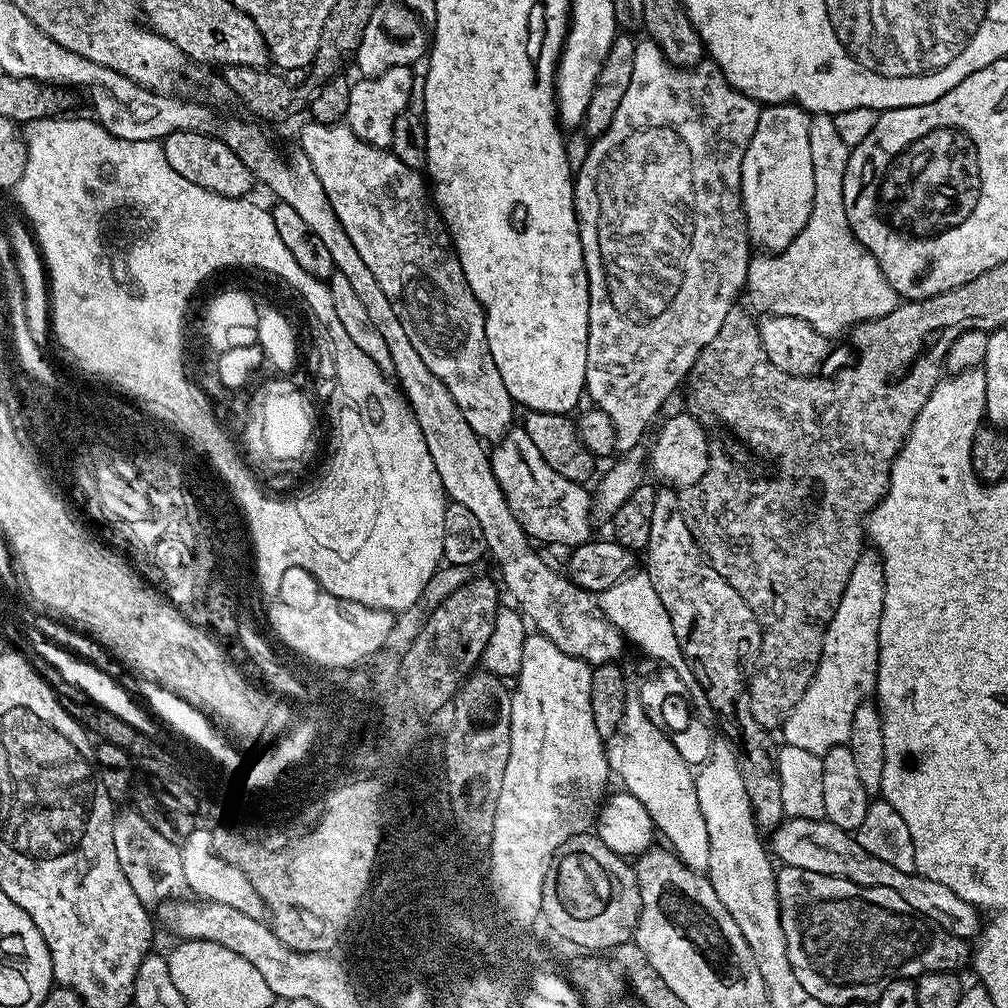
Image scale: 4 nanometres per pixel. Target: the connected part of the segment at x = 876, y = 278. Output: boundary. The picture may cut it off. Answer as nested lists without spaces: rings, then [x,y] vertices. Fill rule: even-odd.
[[[875,108],[846,110],[833,117],[823,114],[811,117],[809,140],[814,168],[813,210],[805,228],[785,249],[775,254],[765,255],[765,260],[753,259],[749,263],[746,292],[747,295],[752,295],[751,307],[757,313],[769,316],[791,314],[794,318],[808,321],[810,326],[814,326],[814,330],[830,338],[839,328],[846,327],[847,329],[849,326],[862,324],[866,320],[877,320],[890,314],[896,308],[898,297],[894,286],[886,282],[886,274],[882,274],[874,254],[867,252],[856,241],[856,235],[850,230],[846,210],[840,198],[840,182],[846,174],[849,151],[856,148],[858,142],[862,142],[862,138],[870,134],[870,130],[874,130],[879,117],[880,112]]]

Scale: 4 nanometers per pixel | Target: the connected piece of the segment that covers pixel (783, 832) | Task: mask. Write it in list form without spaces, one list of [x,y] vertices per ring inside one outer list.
[[[785,819],[780,827],[771,833],[770,848],[781,865],[846,878],[867,888],[894,890],[902,894],[902,898],[906,898],[906,902],[910,902],[916,912],[955,936],[975,937],[981,927],[982,920],[976,917],[977,905],[958,898],[958,894],[954,894],[950,886],[942,886],[942,882],[934,882],[919,874],[903,872],[895,866],[889,866],[887,862],[882,862],[882,858],[874,858],[874,854],[866,854],[866,850],[858,846],[853,833],[844,832],[826,819]]]

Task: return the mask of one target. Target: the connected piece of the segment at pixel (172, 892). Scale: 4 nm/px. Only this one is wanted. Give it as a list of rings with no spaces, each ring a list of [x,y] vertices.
[[[139,810],[117,811],[115,818],[114,848],[118,850],[118,862],[122,862],[122,870],[140,901],[145,906],[159,906],[176,898],[180,891],[185,891],[188,882],[180,865],[181,845],[154,830]]]

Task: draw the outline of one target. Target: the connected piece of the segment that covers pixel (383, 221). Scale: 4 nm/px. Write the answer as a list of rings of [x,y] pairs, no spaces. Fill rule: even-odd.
[[[308,122],[308,125],[300,132],[299,151],[308,159],[310,166],[314,166],[314,174],[318,174],[318,182],[322,182],[322,190],[326,190],[326,198],[330,198],[330,206],[334,210],[338,222],[342,222],[350,242],[354,242],[354,250],[358,250],[362,262],[366,262],[370,274],[374,274],[374,278],[378,278],[378,286],[382,286],[386,298],[390,298],[390,306],[394,306],[394,314],[398,314],[398,322],[402,322],[402,330],[406,330],[406,338],[410,338],[410,346],[414,346],[414,350],[418,350],[422,362],[426,362],[426,366],[430,366],[430,374],[437,376],[442,382],[442,386],[446,386],[446,390],[450,390],[450,398],[454,398],[454,402],[458,402],[458,410],[462,410],[462,416],[466,418],[470,430],[474,430],[484,442],[503,440],[508,435],[509,428],[513,427],[514,424],[514,420],[512,420],[514,402],[502,382],[502,374],[498,374],[498,366],[494,366],[494,354],[490,354],[490,346],[486,342],[484,307],[480,305],[478,298],[470,290],[470,282],[466,282],[462,262],[458,258],[456,248],[452,245],[452,237],[449,236],[448,229],[445,228],[443,220],[440,219],[440,213],[436,210],[425,177],[417,169],[406,166],[406,162],[398,159],[392,151],[375,148],[362,142],[344,122],[339,124]]]

